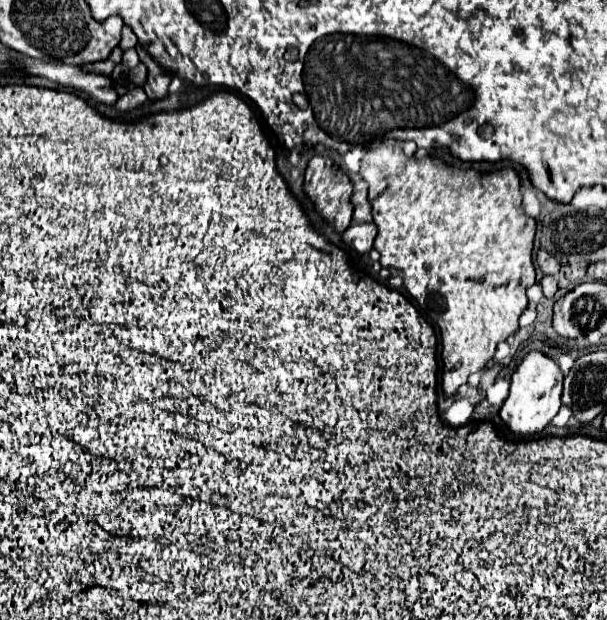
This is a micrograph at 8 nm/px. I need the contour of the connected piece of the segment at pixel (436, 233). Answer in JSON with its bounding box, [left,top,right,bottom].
[360,142,536,396]

